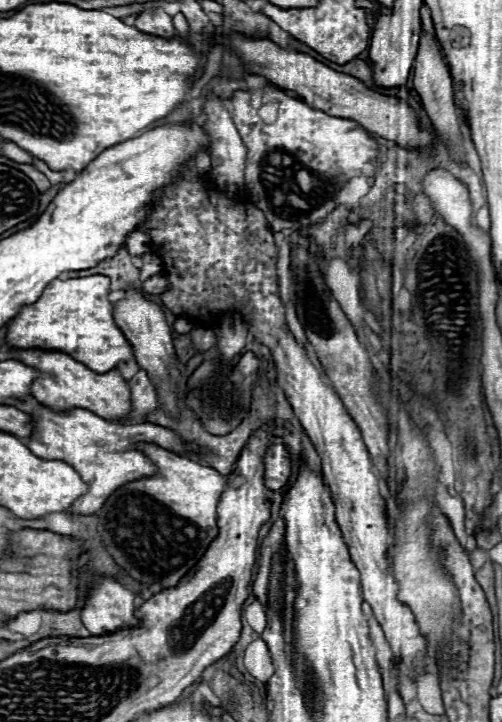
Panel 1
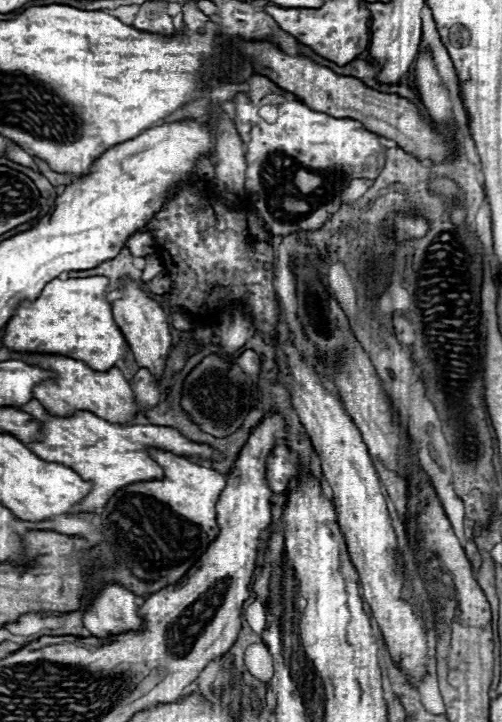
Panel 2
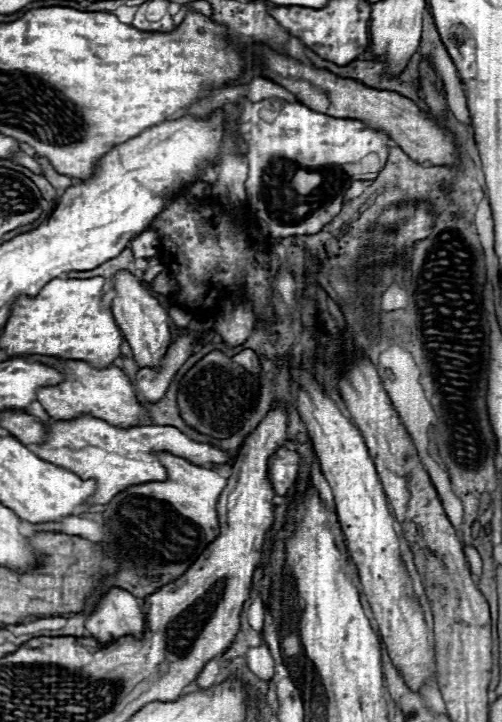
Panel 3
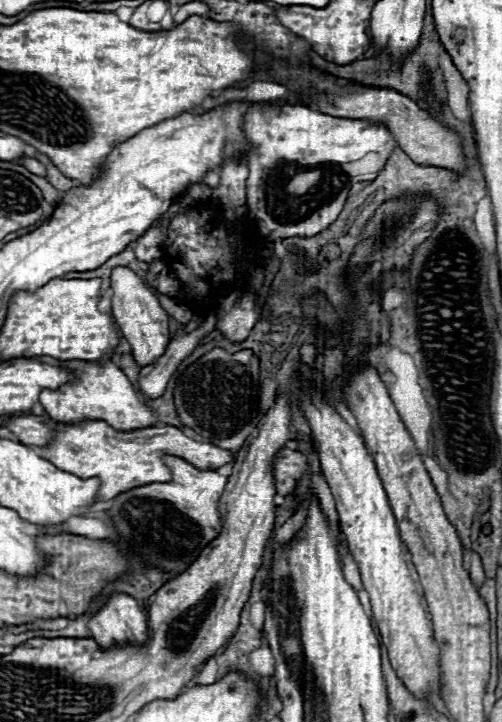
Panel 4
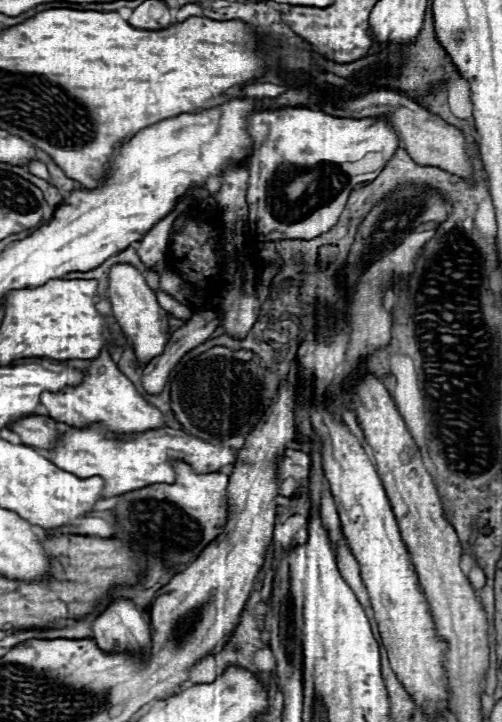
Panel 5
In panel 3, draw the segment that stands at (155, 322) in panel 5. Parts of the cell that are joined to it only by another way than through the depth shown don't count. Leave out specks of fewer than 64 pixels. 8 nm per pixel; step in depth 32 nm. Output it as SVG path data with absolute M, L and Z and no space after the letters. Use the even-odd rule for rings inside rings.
M128 272L116 274L114 290L118 296L112 300L112 314L114 314L118 328L122 330L124 338L128 340L128 344L132 348L136 364L140 368L160 368L162 358L166 356L168 346L172 342L166 310L160 306L160 302L154 296L150 296L150 292L144 288L144 284Z

